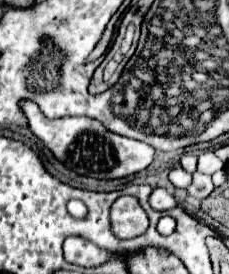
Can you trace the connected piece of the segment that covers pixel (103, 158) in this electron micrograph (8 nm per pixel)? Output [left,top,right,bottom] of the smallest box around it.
[19,100,155,178]

